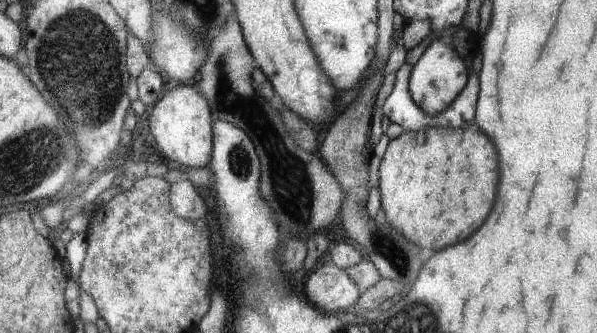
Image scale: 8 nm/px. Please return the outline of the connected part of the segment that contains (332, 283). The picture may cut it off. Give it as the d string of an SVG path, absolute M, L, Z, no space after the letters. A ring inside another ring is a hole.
M331 262L314 270L304 284L304 295L323 313L344 312L361 294L347 272Z

